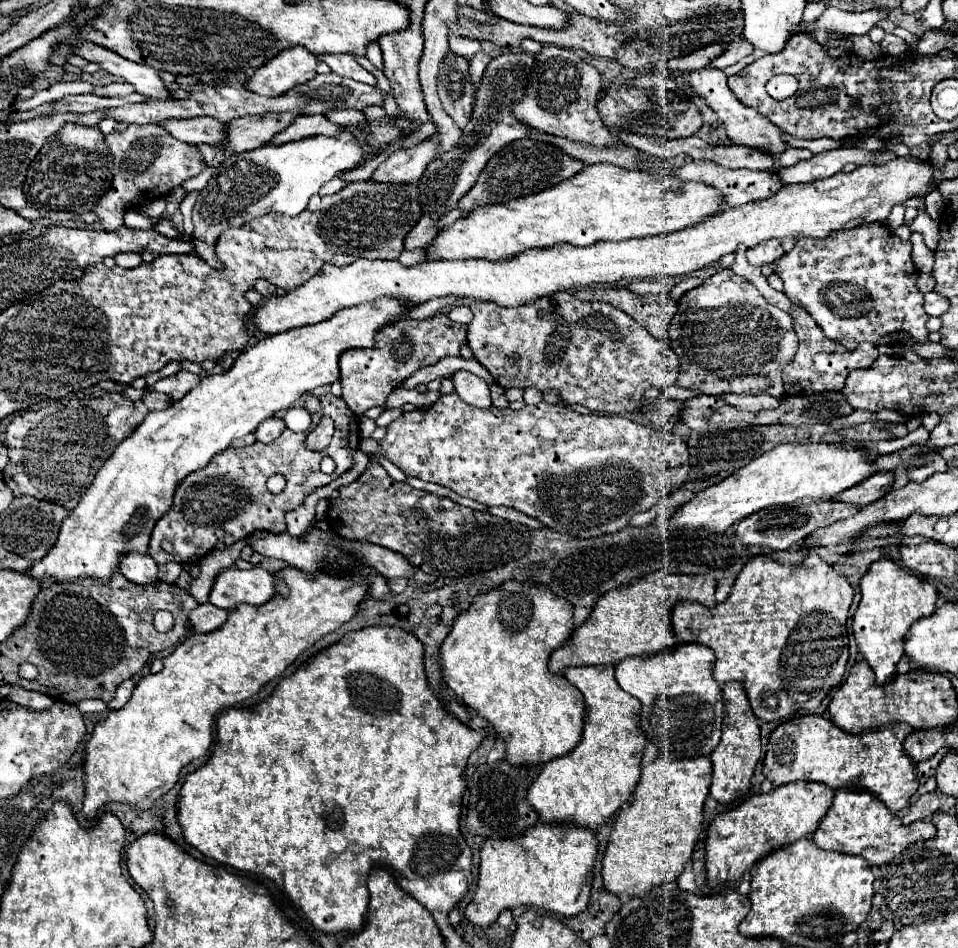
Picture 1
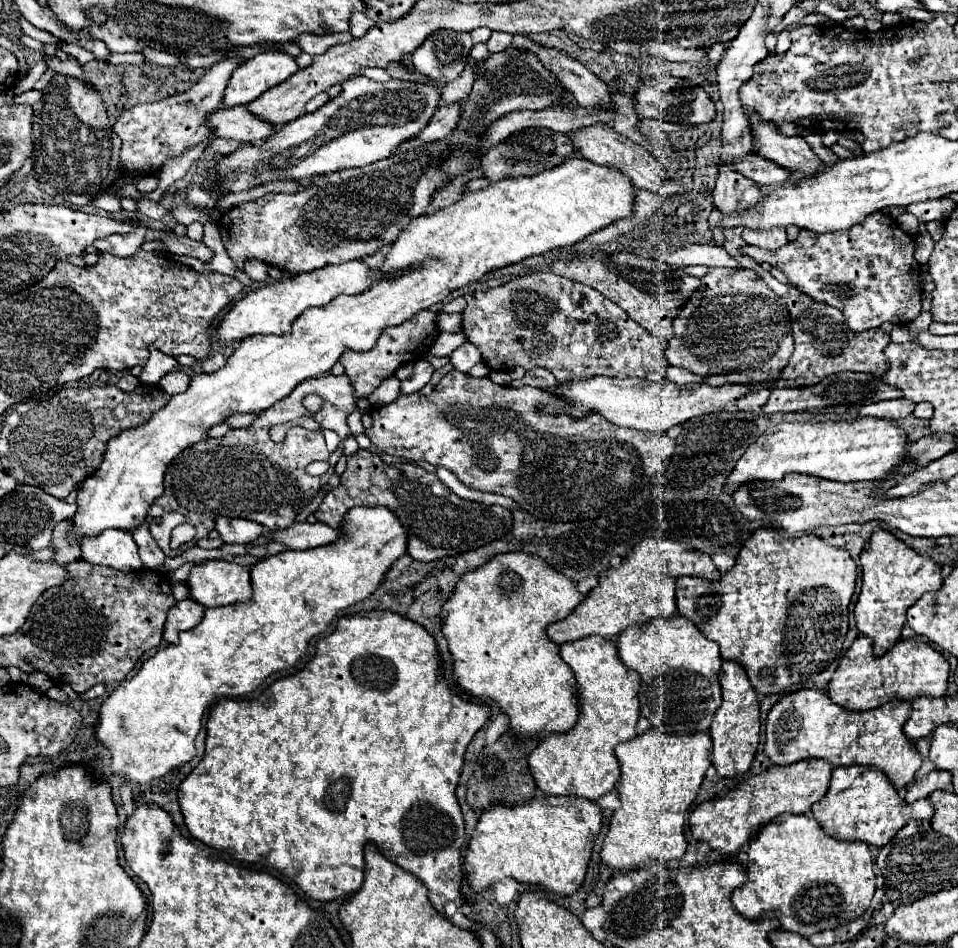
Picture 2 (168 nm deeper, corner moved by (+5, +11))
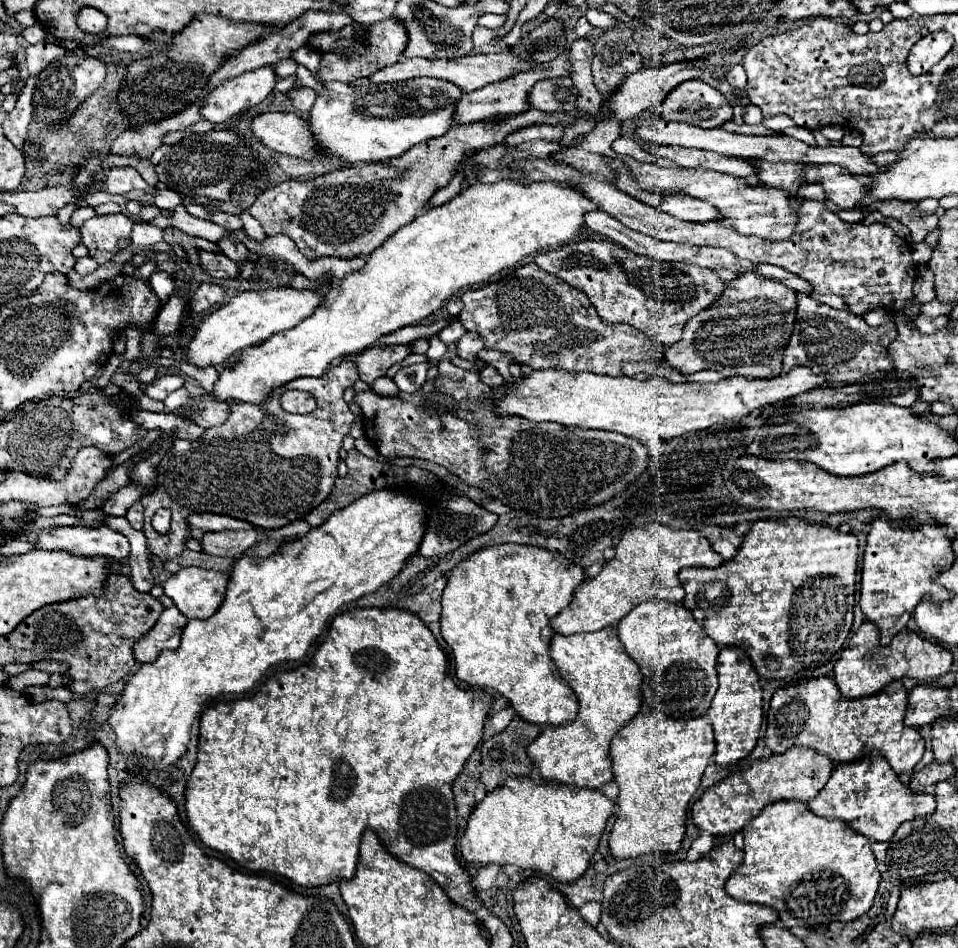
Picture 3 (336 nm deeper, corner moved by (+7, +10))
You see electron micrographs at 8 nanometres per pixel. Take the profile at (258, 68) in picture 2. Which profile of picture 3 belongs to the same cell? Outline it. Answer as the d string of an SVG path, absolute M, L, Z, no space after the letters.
M259 67L227 79L203 99L199 109L201 117L211 123L229 121L231 117L259 105L273 91L275 81L273 67Z

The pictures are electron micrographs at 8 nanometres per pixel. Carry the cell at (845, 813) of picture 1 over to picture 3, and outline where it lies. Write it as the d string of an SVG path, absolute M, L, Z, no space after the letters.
M871 751L857 761L835 765L827 785L807 805L819 817L843 819L853 831L865 835L871 841L889 841L901 823L933 813L935 795L913 793L899 781L897 773L889 767L881 753Z

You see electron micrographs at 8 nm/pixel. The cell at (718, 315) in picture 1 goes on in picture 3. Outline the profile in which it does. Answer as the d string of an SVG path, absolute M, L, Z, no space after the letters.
M743 273L739 279L729 281L729 289L721 295L717 305L701 311L697 317L689 321L683 329L683 339L677 345L671 345L665 353L667 365L683 373L697 373L701 369L713 369L723 373L725 377L773 377L781 373L783 349L789 343L795 325L797 311L797 293L783 283L777 283L759 273Z

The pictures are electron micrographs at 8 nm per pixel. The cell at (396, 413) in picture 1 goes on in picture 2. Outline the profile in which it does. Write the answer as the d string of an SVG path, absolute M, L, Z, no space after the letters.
M427 360L415 362L415 366L413 366L413 376L411 376L409 380L401 381L401 394L405 396L405 394L419 392L419 390L427 384L427 380L431 378L431 374L433 374L433 368L427 364Z

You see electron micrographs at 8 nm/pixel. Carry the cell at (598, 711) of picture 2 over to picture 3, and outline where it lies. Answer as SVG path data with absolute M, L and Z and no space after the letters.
M615 625L603 627L593 633L577 633L577 635L553 635L549 643L549 655L555 661L561 677L571 685L571 689L579 697L579 713L575 721L569 725L551 725L547 731L543 731L527 749L531 761L535 767L541 769L543 781L555 781L555 783L567 783L587 789L599 789L603 783L609 783L613 779L611 773L611 757L609 757L609 743L617 735L617 731L627 725L641 707L641 669L639 665L627 655L623 649Z

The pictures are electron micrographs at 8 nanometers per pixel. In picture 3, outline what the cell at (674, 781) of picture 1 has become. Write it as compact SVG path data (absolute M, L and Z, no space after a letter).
M657 709L639 711L611 741L611 761L613 775L619 785L619 815L613 823L609 835L611 855L617 859L629 859L643 853L677 853L685 835L687 823L687 805L697 791L705 767L715 755L713 729L705 717L691 719L673 719Z

